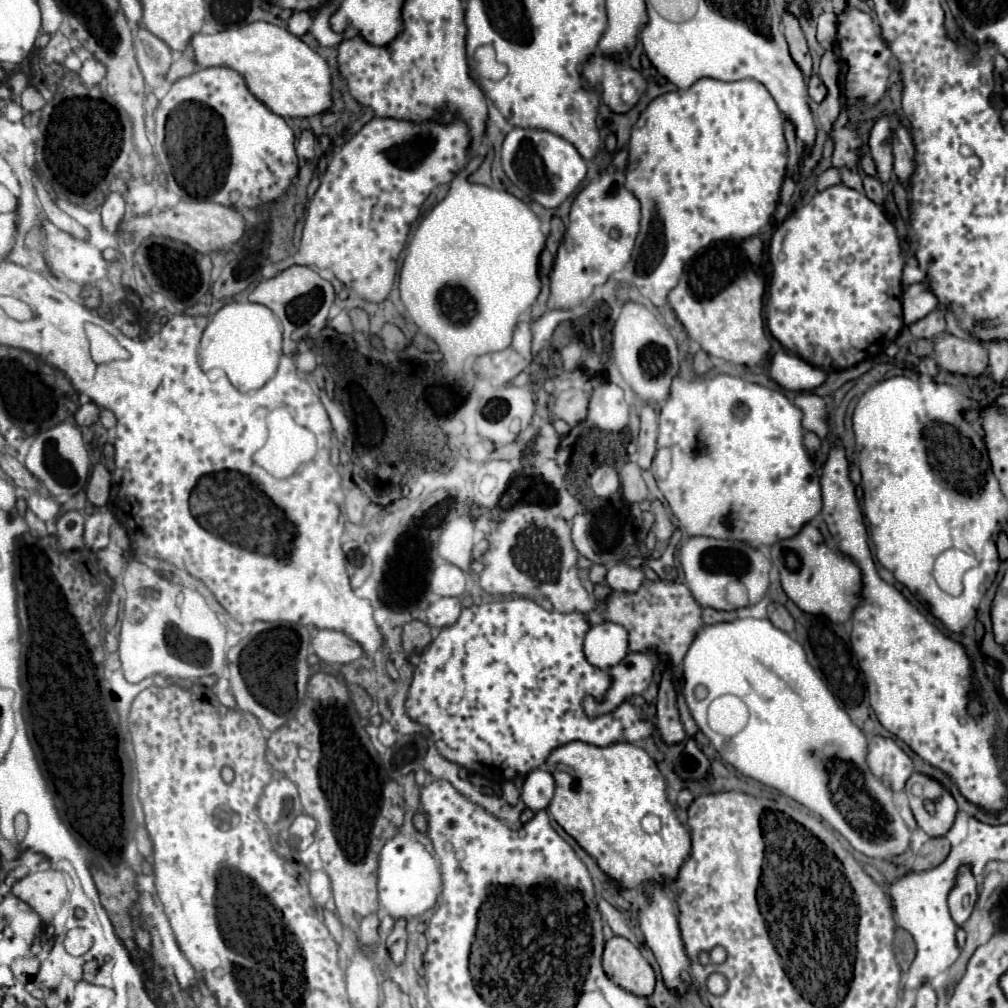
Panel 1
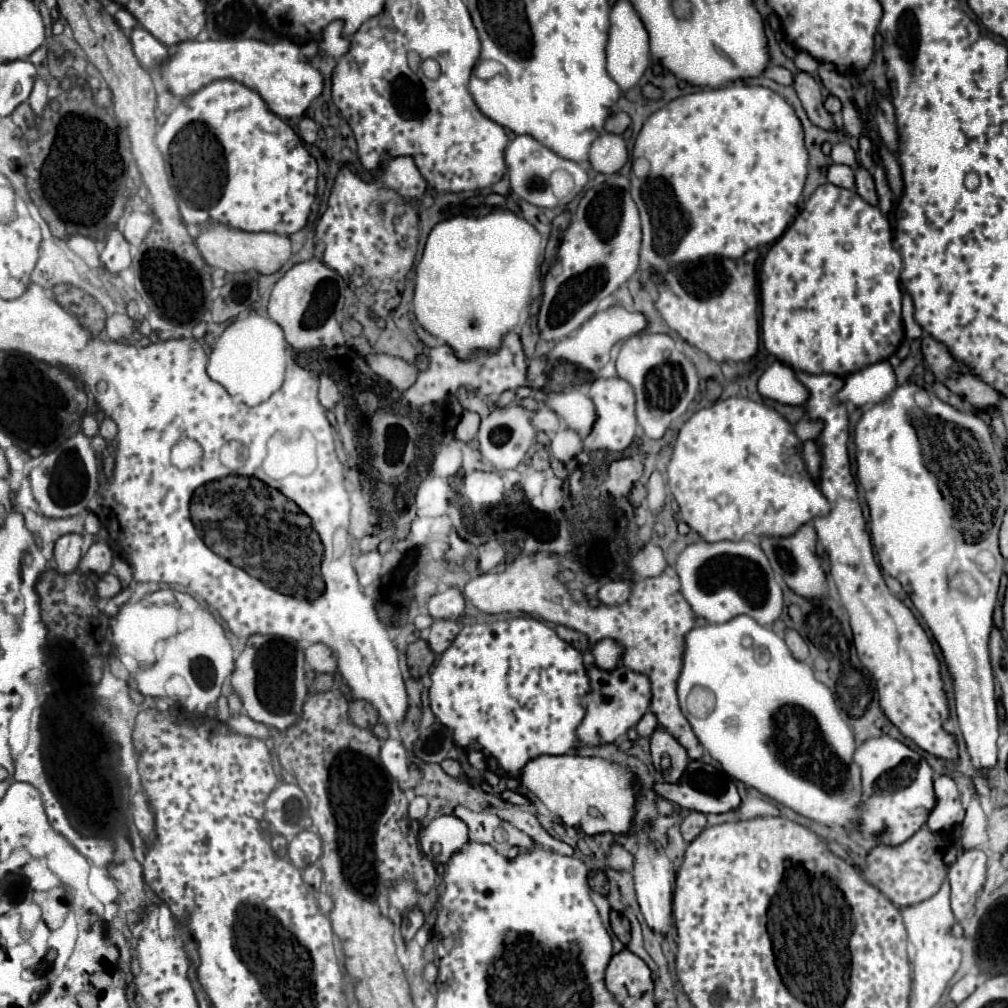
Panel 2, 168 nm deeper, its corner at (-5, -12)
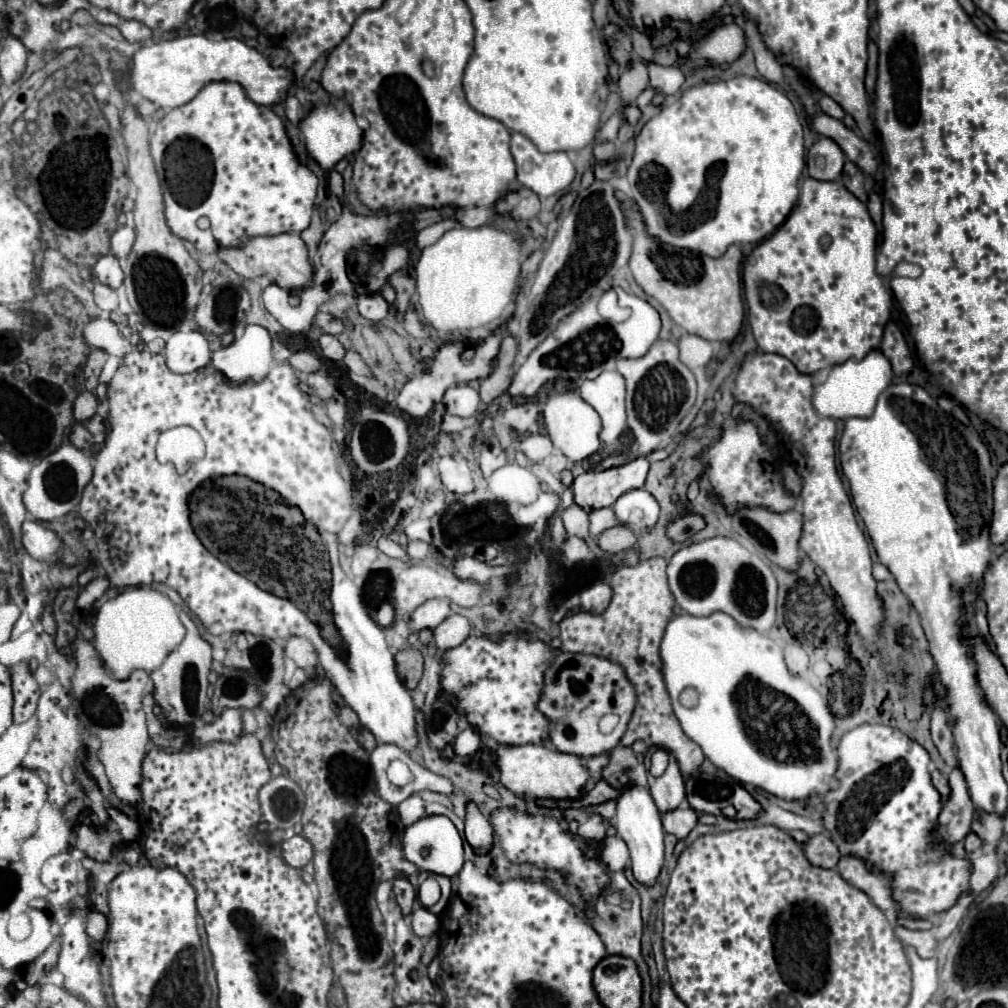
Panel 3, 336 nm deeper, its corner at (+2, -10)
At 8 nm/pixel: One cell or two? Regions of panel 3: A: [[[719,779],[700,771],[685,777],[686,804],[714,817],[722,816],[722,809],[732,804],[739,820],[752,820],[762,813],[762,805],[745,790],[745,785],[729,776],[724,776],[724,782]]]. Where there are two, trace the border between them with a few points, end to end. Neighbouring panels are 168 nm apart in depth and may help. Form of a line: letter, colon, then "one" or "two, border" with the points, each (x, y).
A: one

